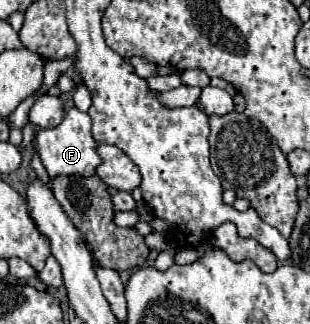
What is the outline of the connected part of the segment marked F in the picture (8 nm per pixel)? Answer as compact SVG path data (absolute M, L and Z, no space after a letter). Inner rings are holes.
M70 108L56 128L46 128L36 132L36 152L48 170L48 176L92 176L100 166L100 156L96 154L96 142L92 138L92 120L86 112Z

